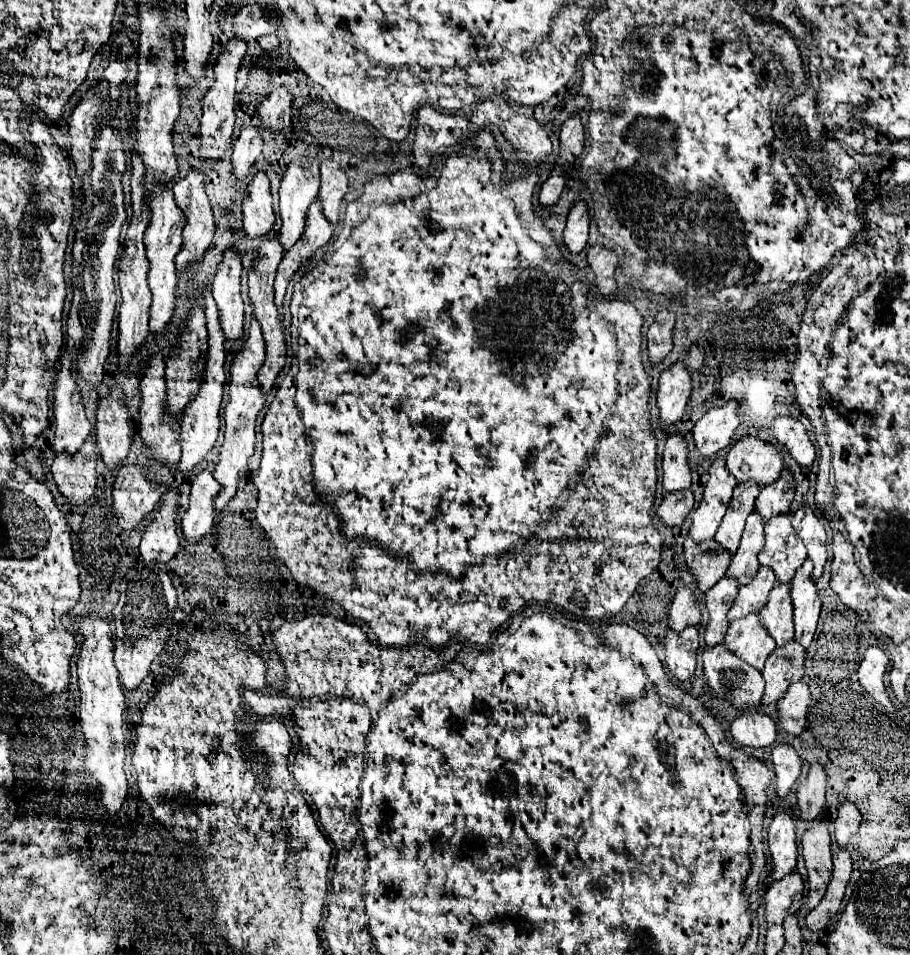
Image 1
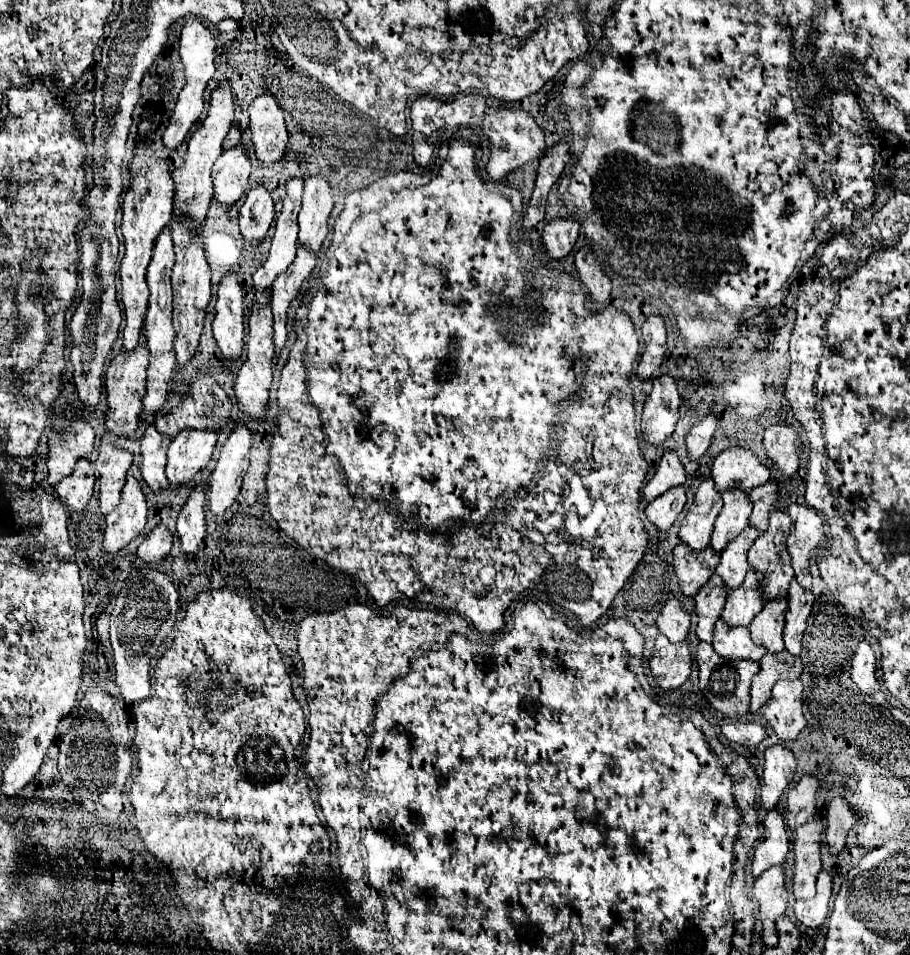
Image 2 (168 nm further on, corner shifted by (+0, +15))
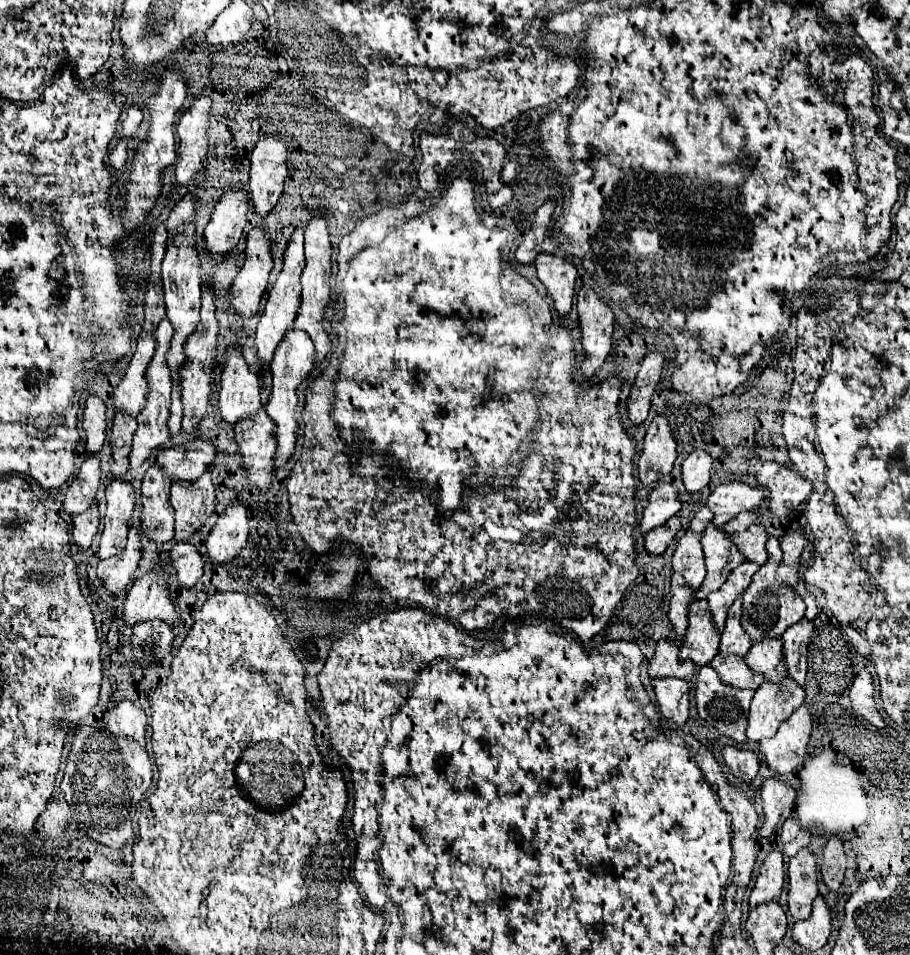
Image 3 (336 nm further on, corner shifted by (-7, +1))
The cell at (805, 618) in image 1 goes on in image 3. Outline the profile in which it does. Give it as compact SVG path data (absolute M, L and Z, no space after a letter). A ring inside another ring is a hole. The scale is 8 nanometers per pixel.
M803 617L797 626L789 626L789 630L783 634L785 642L785 662L787 662L787 676L791 676L795 682L799 682L799 664L803 664L815 627L812 621Z

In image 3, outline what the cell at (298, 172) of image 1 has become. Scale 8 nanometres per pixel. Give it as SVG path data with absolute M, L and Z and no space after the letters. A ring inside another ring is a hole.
M295 230L289 238L289 244L285 248L283 254L283 270L277 276L277 282L273 284L273 288L269 290L267 296L267 304L265 304L265 314L259 318L257 324L257 332L255 332L255 348L257 348L257 356L265 362L269 362L273 358L273 352L277 348L277 344L283 340L283 334L287 328L293 326L293 320L297 316L299 310L299 302L301 302L301 272L305 268L305 256L303 256L303 230Z

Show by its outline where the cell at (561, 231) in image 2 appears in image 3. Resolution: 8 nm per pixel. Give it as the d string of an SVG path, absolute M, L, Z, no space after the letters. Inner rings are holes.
M541 252L535 258L535 268L539 280L545 284L549 296L555 302L559 314L567 314L571 310L571 296L575 288L577 268L571 260Z

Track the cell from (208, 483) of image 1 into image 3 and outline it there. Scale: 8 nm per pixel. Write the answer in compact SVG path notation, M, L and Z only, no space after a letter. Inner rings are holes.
M175 544L171 548L171 560L177 570L179 584L187 588L195 586L195 582L203 574L203 564L205 564L197 546L195 544Z

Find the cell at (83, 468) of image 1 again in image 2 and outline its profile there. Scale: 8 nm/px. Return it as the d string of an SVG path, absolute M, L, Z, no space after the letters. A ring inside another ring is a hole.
M80 460L76 464L76 470L62 478L54 488L56 488L56 494L58 498L68 506L72 508L74 512L82 512L90 500L90 496L94 494L94 470L90 466L88 460Z

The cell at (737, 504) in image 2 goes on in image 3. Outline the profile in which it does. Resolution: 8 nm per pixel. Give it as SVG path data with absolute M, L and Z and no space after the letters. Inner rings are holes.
M709 524L705 528L705 536L703 536L701 544L703 544L703 552L705 552L707 578L703 580L695 598L707 598L707 594L719 590L723 586L727 574L745 560L745 558L741 558L741 552L735 550L733 542L729 542L729 538L725 538L723 528L715 528Z

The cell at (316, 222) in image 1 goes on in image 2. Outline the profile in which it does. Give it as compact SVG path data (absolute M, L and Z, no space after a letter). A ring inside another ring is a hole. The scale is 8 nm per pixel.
M298 244L298 254L294 264L282 274L278 276L278 280L274 282L274 292L272 292L272 314L274 314L274 360L272 364L278 362L280 358L280 350L286 344L286 322L288 322L288 308L292 304L292 300L300 294L300 288L304 284L304 280L308 280L308 276L312 274L316 266L316 256L314 252L310 252L308 248L300 248Z

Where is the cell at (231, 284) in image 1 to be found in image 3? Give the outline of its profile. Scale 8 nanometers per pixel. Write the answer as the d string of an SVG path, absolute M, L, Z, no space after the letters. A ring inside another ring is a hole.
M237 344L225 350L219 386L219 410L229 424L251 416L261 408L257 374L251 372Z

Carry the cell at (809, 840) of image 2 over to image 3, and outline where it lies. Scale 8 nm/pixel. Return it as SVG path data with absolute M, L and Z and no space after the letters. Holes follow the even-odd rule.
M807 846L789 860L789 914L795 920L805 920L811 914L811 904L819 896L817 862L813 850Z

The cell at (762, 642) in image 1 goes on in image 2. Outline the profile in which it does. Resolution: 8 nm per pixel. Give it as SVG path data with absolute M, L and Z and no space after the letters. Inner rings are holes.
M718 620L714 626L712 648L724 658L740 658L740 660L760 660L766 652L754 646L750 640L750 632L746 628L730 628L724 620Z

